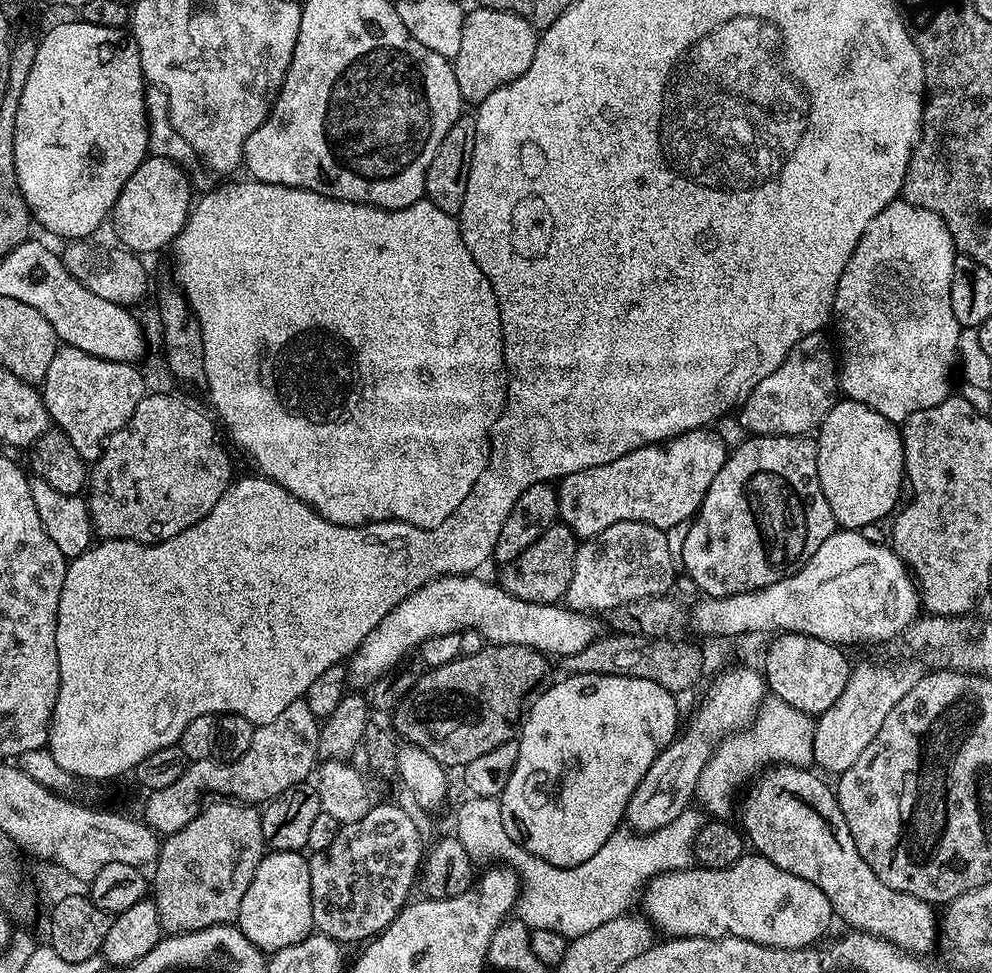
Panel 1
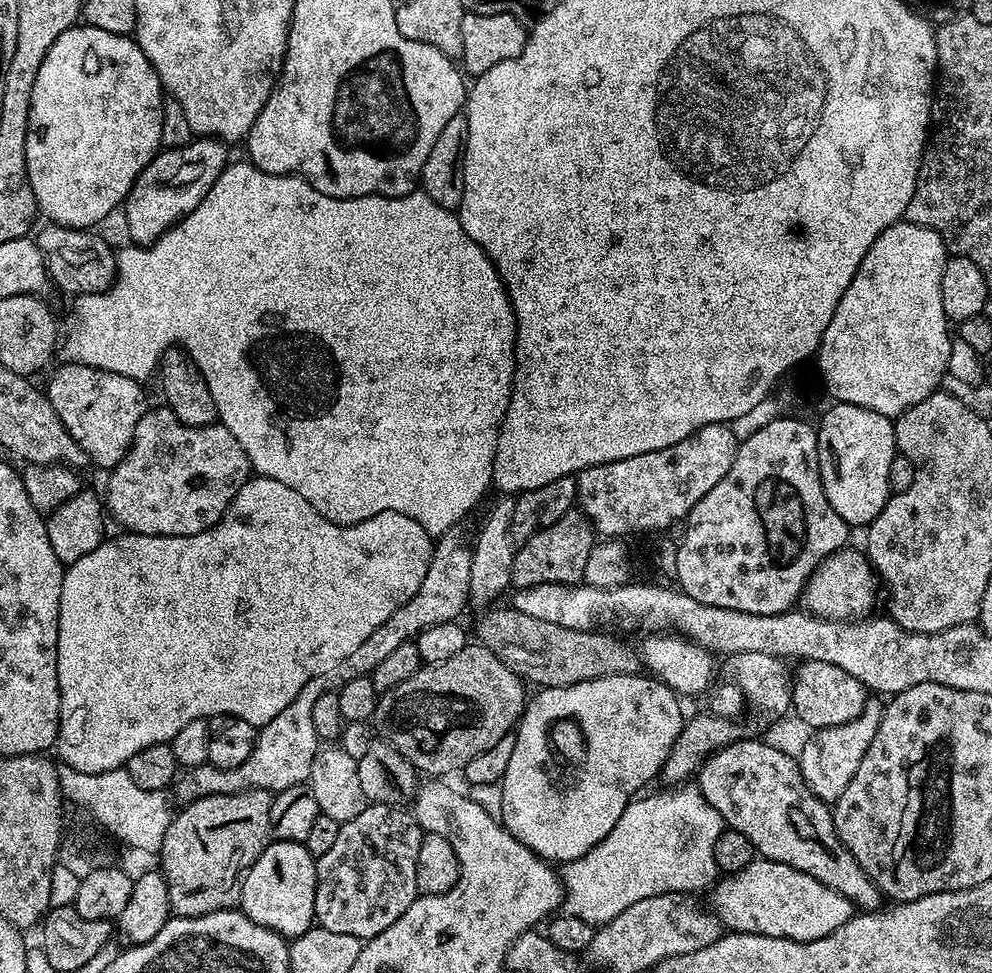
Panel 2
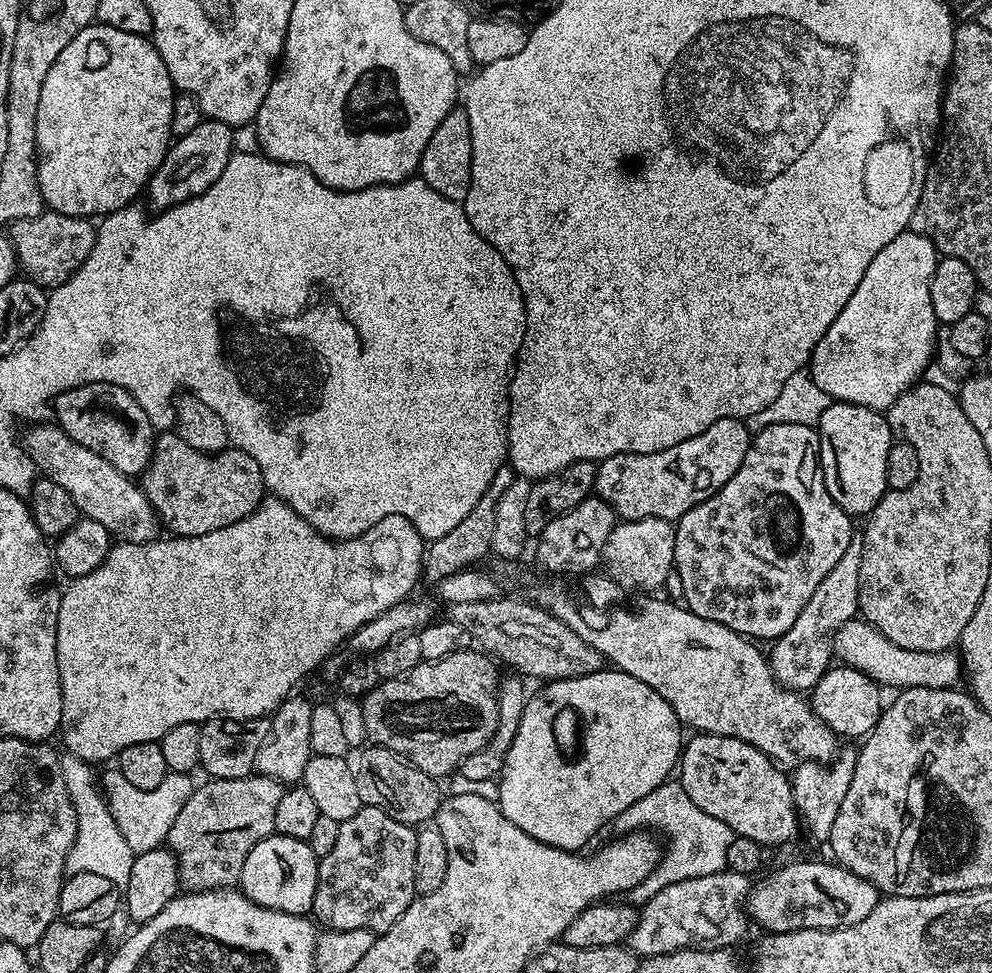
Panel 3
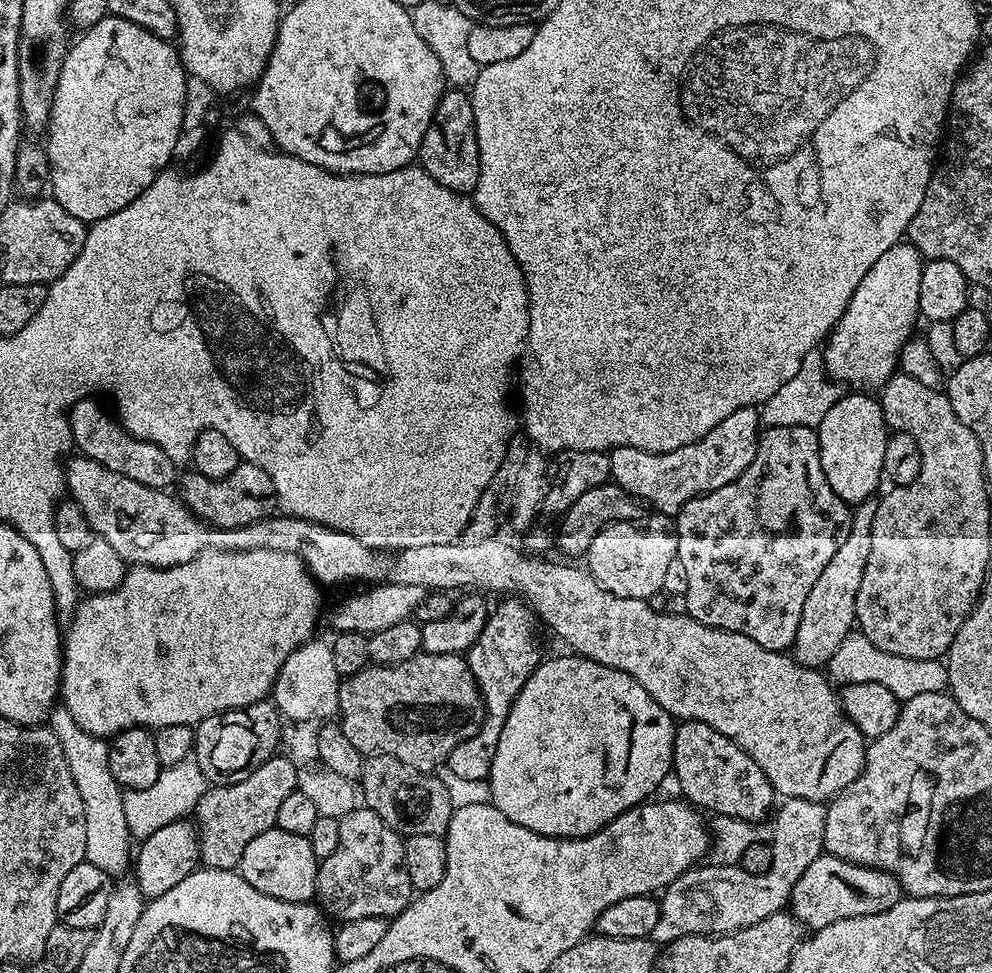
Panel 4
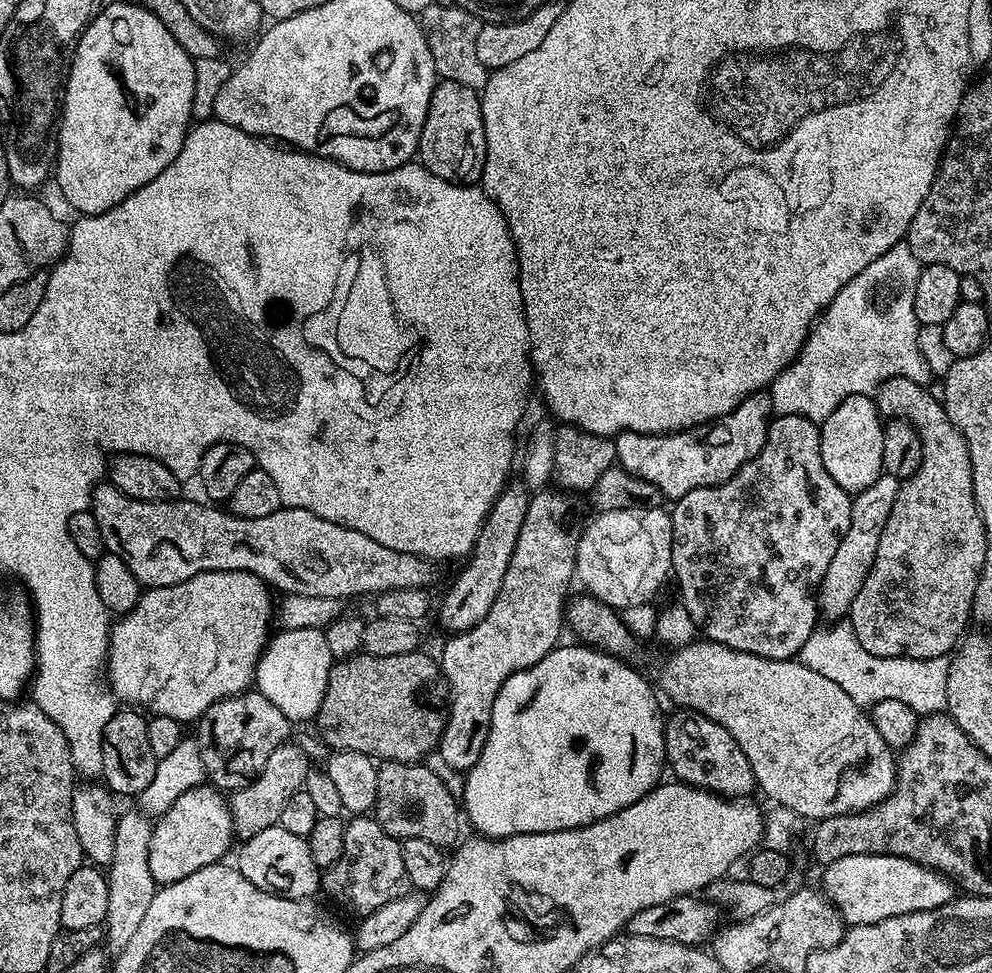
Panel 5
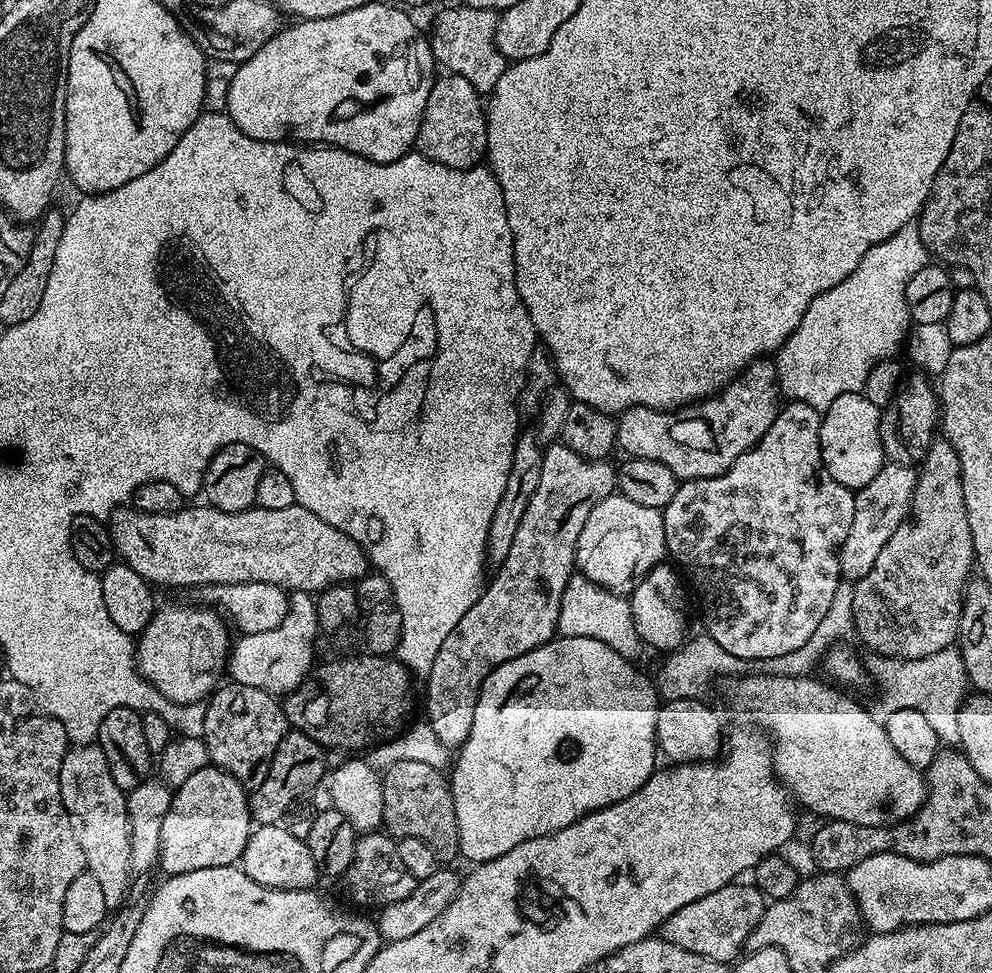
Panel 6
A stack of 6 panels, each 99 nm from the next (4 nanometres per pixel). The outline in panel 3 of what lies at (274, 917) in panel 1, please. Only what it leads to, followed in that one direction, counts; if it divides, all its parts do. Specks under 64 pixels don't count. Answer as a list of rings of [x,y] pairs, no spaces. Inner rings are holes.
[[[273,834],[258,842],[258,846],[246,854],[238,888],[244,897],[258,906],[291,916],[303,916],[312,911],[319,869],[318,857],[314,850],[310,850],[306,840]]]

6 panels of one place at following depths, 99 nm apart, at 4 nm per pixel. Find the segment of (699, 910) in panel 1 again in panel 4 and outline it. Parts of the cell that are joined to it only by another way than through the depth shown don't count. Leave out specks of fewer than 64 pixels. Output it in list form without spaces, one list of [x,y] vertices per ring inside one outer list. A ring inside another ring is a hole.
[[[822,854],[794,884],[790,911],[805,929],[825,928],[846,918],[858,918],[890,910],[902,899],[900,883],[889,872],[864,868],[837,856]]]

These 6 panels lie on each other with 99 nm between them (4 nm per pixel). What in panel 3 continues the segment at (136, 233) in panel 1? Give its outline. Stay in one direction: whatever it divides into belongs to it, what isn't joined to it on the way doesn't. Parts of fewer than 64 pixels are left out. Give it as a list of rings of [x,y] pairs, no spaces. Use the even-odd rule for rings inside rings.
[[[204,118],[194,130],[179,137],[148,182],[146,196],[149,196],[153,209],[173,208],[209,189],[222,176],[229,158],[234,155],[234,136],[235,131],[228,124]]]

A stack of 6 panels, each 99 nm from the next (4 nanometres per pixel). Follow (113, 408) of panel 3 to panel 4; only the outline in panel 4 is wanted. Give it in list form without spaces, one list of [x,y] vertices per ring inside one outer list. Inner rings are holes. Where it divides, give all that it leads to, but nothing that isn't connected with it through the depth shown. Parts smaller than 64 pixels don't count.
[[[96,398],[80,400],[69,412],[68,421],[73,445],[94,462],[102,462],[106,470],[115,470],[117,474],[122,474],[126,478],[134,478],[134,482],[142,482],[142,486],[171,489],[178,476],[177,465],[173,464],[171,458],[156,444],[129,434],[119,419],[109,409],[108,413],[98,401]]]

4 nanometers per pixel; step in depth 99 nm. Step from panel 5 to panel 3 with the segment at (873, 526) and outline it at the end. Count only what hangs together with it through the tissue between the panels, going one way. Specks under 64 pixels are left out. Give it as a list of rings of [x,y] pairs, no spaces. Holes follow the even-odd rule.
[[[854,538],[850,546],[846,546],[846,554],[838,558],[834,570],[818,582],[818,590],[810,594],[810,602],[802,606],[802,614],[798,614],[798,622],[786,630],[786,634],[771,645],[772,652],[767,653],[768,663],[772,666],[772,674],[776,680],[791,692],[807,693],[822,674],[826,674],[834,660],[832,638],[847,620],[855,620],[858,616],[858,574],[862,570],[863,539]]]

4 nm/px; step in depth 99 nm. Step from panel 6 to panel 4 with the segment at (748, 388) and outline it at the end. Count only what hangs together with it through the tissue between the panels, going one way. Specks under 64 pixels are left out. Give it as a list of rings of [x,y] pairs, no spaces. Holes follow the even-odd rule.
[[[743,408],[734,410],[730,418],[722,418],[722,422],[698,438],[698,442],[690,442],[690,446],[678,450],[647,452],[630,446],[614,448],[610,452],[611,479],[645,505],[653,504],[657,513],[672,518],[686,502],[734,482],[738,474],[754,462],[761,431],[759,411]]]

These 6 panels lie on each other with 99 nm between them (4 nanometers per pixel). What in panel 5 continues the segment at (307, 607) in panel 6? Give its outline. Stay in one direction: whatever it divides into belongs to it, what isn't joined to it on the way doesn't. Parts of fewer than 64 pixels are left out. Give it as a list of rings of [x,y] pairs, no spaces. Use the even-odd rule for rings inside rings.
[[[319,628],[306,630],[277,631],[264,647],[260,661],[256,667],[254,681],[255,691],[261,692],[290,722],[296,720],[311,721],[322,706],[322,698],[326,694],[326,682],[330,678],[330,670],[334,657],[330,646],[326,646],[326,638]]]

